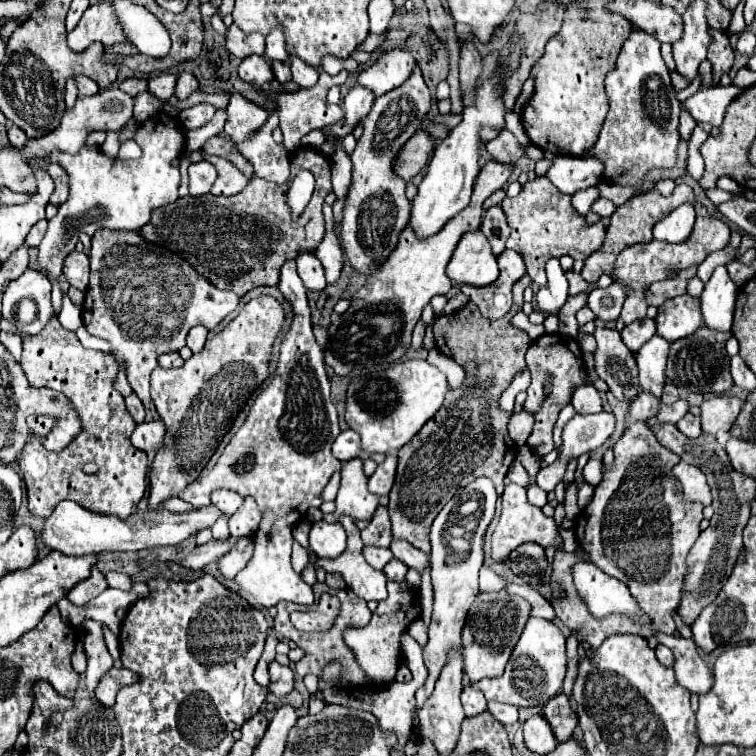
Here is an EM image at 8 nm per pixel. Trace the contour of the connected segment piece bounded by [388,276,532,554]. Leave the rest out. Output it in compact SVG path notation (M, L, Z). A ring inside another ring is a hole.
M522 276L512 288L512 310L500 320L486 320L474 302L468 302L462 310L440 316L434 324L434 338L446 356L456 364L464 366L466 362L476 362L476 376L466 374L466 380L460 388L446 392L442 410L434 420L428 420L422 426L422 432L410 440L398 452L398 470L396 484L390 492L390 520L394 538L408 540L418 550L430 554L430 526L444 504L474 476L486 476L494 482L498 496L504 492L504 478L510 464L516 458L516 444L508 436L508 420L512 412L500 410L498 400L502 392L510 386L516 372L520 372L526 362L526 350L530 338L524 330L512 326L512 316L522 310L524 290L532 284L530 276Z

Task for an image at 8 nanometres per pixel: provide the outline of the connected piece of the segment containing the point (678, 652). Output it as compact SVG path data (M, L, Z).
M656 634L656 638L660 644L668 646L674 652L674 658L676 658L674 672L680 686L690 690L692 694L702 694L712 688L714 674L700 658L694 640L674 638L674 636L664 636L664 634Z

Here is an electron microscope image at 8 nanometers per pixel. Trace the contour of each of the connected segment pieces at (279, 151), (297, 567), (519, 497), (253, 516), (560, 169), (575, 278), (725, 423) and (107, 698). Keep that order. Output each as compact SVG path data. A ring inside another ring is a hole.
M273 112L252 140L238 144L238 150L242 156L246 156L246 160L252 162L258 178L284 184L290 178L290 156L284 146L272 138L272 130L278 123L278 114Z
M294 542L294 546L292 546L292 568L294 568L294 572L302 574L302 570L308 566L309 562L310 552L304 546L300 546L298 542Z
M508 484L506 486L506 492L502 496L502 518L498 520L498 526L496 526L496 532L492 534L492 558L496 562L500 560L508 560L508 554L524 544L524 542L536 542L540 544L542 548L546 548L548 544L554 544L556 550L560 550L560 534L556 530L556 524L552 518L544 516L540 508L532 506L528 500L526 500L526 490L522 486L516 486L516 484Z
M246 498L246 502L228 520L230 534L234 538L252 536L254 528L258 528L258 524L260 524L260 520L262 520L262 514L258 512L258 506L256 506L254 498Z
M558 156L546 176L560 192L576 194L602 182L602 162L596 158Z
M566 272L566 278L568 278L568 284L570 284L570 288L568 288L568 294L570 296L576 296L576 294L580 294L580 292L586 292L588 290L588 282L580 276L580 274L576 274L576 272Z
M716 396L702 402L702 430L708 434L716 434L720 430L730 430L740 408L742 400L738 396Z
M110 668L110 672L106 672L106 676L102 676L102 680L98 682L98 688L96 688L94 696L110 708L110 706L114 706L114 698L118 694L118 690L122 686L134 684L136 680L138 680L136 674L126 670L126 668Z

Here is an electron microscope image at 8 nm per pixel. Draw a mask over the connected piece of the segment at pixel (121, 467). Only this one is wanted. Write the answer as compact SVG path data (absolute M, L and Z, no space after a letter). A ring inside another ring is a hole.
M54 318L42 332L24 340L20 364L32 386L62 392L74 404L82 424L78 436L62 452L48 452L42 444L24 446L18 464L26 482L28 510L46 519L60 500L74 500L92 512L114 514L118 518L130 516L146 490L148 458L146 452L136 450L130 442L136 422L126 410L124 396L112 388L118 372L114 356L86 350L76 334L64 330ZM90 462L98 466L98 474L94 476L86 476L82 470Z

